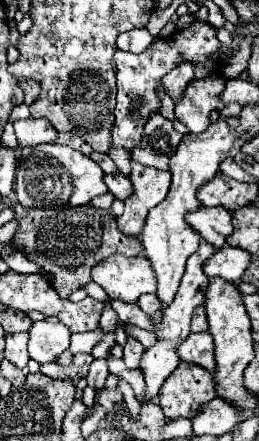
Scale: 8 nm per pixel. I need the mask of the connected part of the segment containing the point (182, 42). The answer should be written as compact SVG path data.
M195 21L189 29L177 31L173 37L163 39L157 37L143 53L127 53L127 51L115 51L115 63L117 63L117 107L115 107L115 123L111 129L111 143L115 147L133 149L141 141L143 125L151 111L157 111L159 99L155 95L155 85L159 79L171 71L175 65L183 61L193 61L197 65L195 77L203 79L209 75L209 57L213 57L219 49L219 41L215 37L215 29L209 23Z

